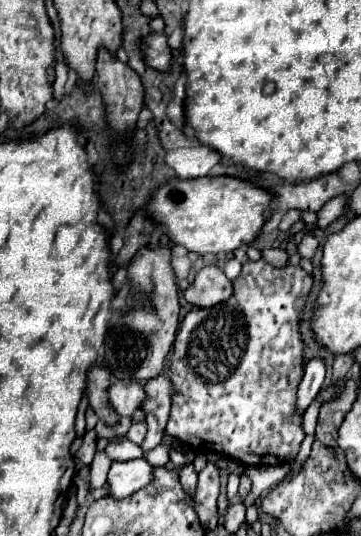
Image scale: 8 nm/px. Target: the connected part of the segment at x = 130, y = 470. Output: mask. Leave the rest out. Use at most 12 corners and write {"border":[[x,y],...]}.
{"border":[[145,458],[113,462],[107,494],[123,500],[151,482]]}

